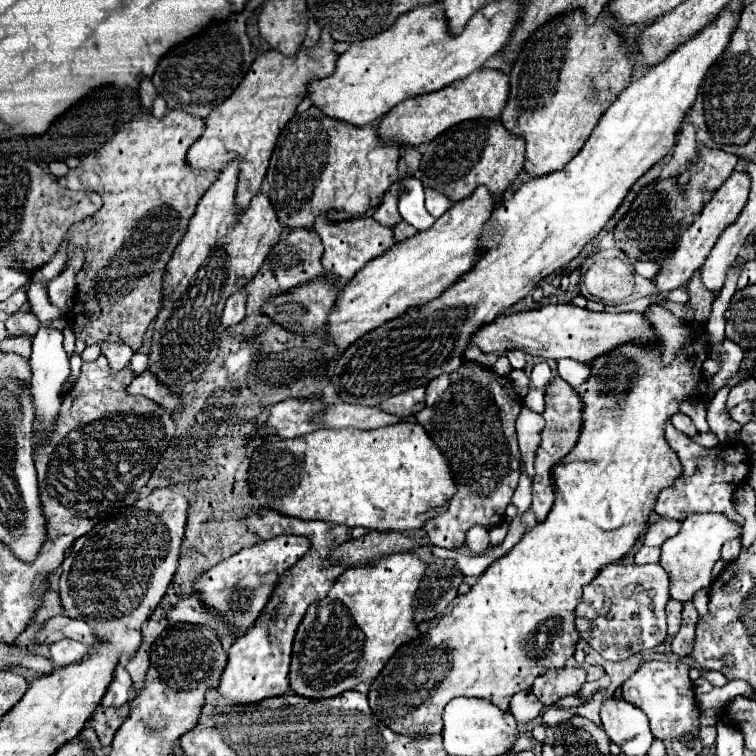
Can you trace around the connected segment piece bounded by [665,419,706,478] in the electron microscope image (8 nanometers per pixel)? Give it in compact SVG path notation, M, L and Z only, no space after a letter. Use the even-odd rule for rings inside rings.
M670 419L666 422L665 437L666 440L674 440L672 448L674 448L674 452L678 454L678 458L680 458L680 462L682 462L684 478L692 476L694 470L696 470L696 462L700 460L700 454L706 452L706 448L694 444L694 440L690 440L690 438L684 436L682 432L678 432L678 430L672 426Z

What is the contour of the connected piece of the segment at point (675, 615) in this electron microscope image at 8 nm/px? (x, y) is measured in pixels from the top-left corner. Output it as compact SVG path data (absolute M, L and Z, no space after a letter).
M670 600L666 606L666 614L668 614L668 636L676 636L680 630L680 614L682 614L682 604L676 600Z

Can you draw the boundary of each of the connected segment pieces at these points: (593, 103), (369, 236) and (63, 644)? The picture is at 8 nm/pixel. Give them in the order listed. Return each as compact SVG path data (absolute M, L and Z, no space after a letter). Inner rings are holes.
M580 10L566 12L564 16L550 20L530 36L510 72L510 94L504 112L500 114L504 128L512 136L518 136L526 142L524 170L530 176L546 176L558 172L580 152L596 128L600 116L604 110L608 110L608 104L612 104L626 88L632 74L630 54L630 48L622 44L622 38L616 32L608 30L606 22L588 26Z
M320 216L316 220L316 232L322 238L322 244L326 248L322 258L324 268L346 280L350 280L366 262L370 262L372 258L376 258L378 254L382 254L394 244L394 232L390 228L380 226L374 218L356 218L356 220L332 224Z
M60 640L50 644L50 658L58 668L70 666L74 662L80 662L88 656L88 646L76 642L76 640Z

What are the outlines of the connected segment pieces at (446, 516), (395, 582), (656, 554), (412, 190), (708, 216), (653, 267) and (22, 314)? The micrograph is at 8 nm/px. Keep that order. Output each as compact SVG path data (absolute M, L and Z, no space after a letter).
M464 362L454 374L444 374L428 384L426 406L416 414L416 420L424 426L424 430L436 442L436 446L446 454L452 466L452 472L456 474L456 480L458 480L458 492L450 500L448 510L428 520L424 526L428 540L434 546L460 548L464 546L466 532L472 526L480 524L486 530L492 530L504 522L504 512L512 500L512 494L518 482L516 476L520 472L520 452L518 452L516 426L514 426L520 410L522 410L522 400L514 394L512 380L498 376L480 364Z
M414 552L384 556L374 564L364 568L348 568L332 586L328 596L316 604L312 604L298 626L294 646L292 646L292 662L290 662L290 692L296 696L320 700L332 698L346 690L354 690L358 684L370 684L386 662L394 656L394 652L418 636L416 624L412 622L412 600L414 592L424 576L426 562L422 562Z
M642 546L634 558L636 564L650 564L658 560L660 560L660 548L650 548L650 546Z
M406 176L404 186L406 190L398 196L398 208L402 218L416 230L428 230L436 220L424 208L424 188L420 180Z
M734 172L722 186L720 190L716 190L716 196L712 198L710 204L704 206L704 210L700 212L700 218L696 218L692 222L692 226L688 226L680 238L680 246L676 248L676 252L672 254L672 258L664 260L662 266L664 270L654 278L656 286L660 288L660 292L670 292L680 288L682 284L686 284L692 274L700 268L700 264L704 264L704 260L708 258L708 252L714 248L716 240L720 238L720 234L734 224L734 220L740 216L746 200L748 200L748 188L750 188L750 180L746 172Z
M635 261L634 262L634 270L637 274L647 278L654 278L659 272L661 266L652 261Z
M24 306L20 312L12 314L8 320L6 320L6 326L8 326L8 338L18 338L18 336L28 336L28 338L34 338L38 328L40 328L40 322L38 318L28 310L28 306Z

